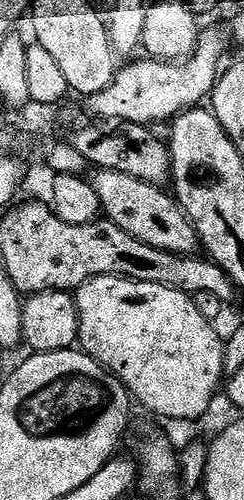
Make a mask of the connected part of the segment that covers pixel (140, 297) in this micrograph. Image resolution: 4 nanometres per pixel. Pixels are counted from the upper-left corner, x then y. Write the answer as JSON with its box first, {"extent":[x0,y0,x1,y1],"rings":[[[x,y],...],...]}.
{"extent":[74,277,225,421],"rings":[[[91,277],[80,289],[74,290],[76,310],[79,313],[79,339],[78,344],[82,352],[89,354],[93,360],[99,362],[104,369],[108,369],[111,374],[121,382],[131,394],[136,402],[139,401],[151,413],[156,413],[159,417],[168,417],[171,421],[195,421],[198,417],[203,417],[211,409],[211,404],[215,401],[215,392],[220,392],[225,381],[225,370],[223,368],[223,347],[224,342],[219,341],[215,334],[216,326],[201,315],[195,306],[195,298],[192,294],[173,291],[169,287],[161,287],[157,283],[145,283],[144,281],[134,281],[128,277]]]}

